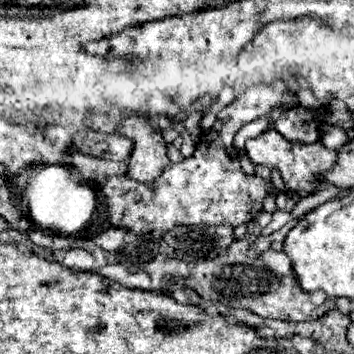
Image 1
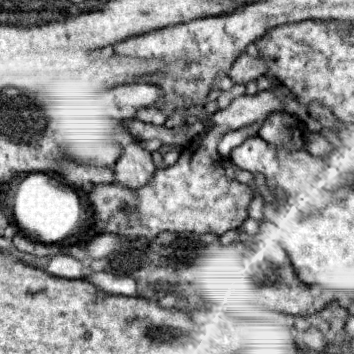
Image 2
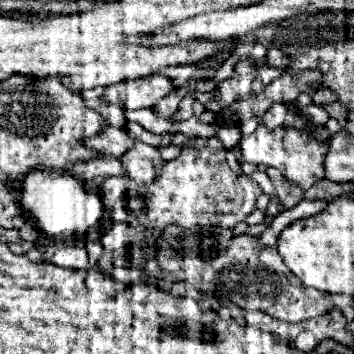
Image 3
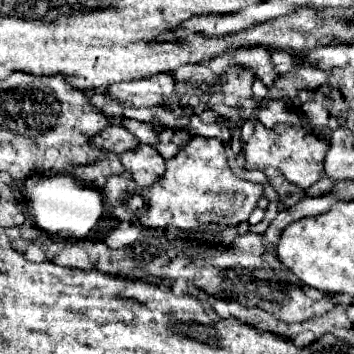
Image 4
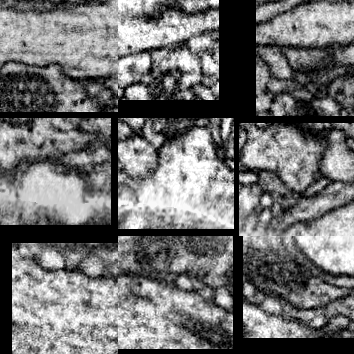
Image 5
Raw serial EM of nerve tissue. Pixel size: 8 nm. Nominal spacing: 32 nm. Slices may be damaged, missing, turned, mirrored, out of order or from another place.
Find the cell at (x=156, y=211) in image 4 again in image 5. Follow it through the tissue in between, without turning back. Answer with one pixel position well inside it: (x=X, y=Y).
(x=190, y=182)

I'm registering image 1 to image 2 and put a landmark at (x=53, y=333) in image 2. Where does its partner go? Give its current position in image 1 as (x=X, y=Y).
(x=68, y=326)

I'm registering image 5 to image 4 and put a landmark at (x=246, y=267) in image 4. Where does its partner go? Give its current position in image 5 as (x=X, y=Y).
(x=260, y=251)

